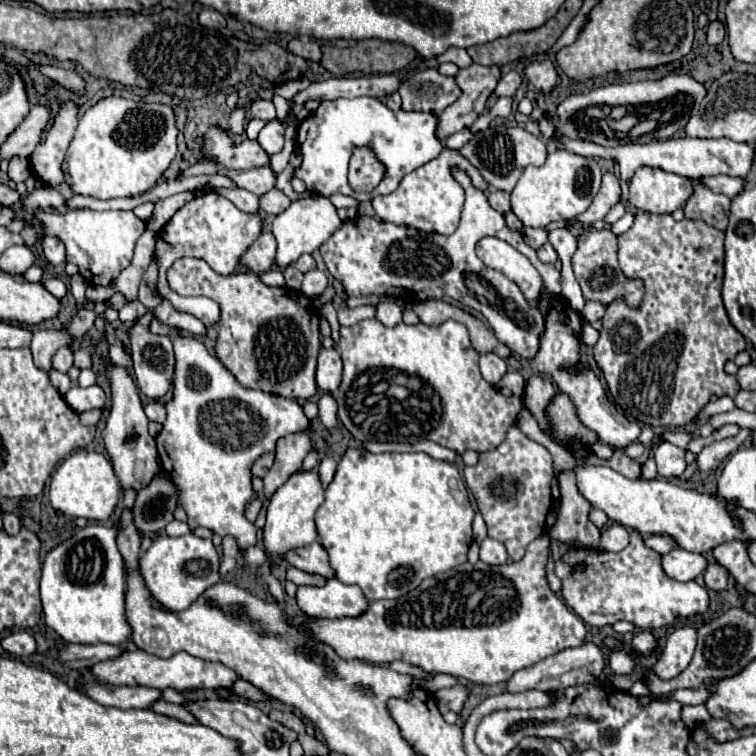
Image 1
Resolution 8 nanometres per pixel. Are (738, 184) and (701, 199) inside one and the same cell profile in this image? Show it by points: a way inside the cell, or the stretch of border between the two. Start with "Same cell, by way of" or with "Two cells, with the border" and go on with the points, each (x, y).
Two cells, with the border (697, 182), (698, 184), (708, 187), (711, 191), (713, 191), (713, 193), (725, 194), (727, 197), (732, 198)

